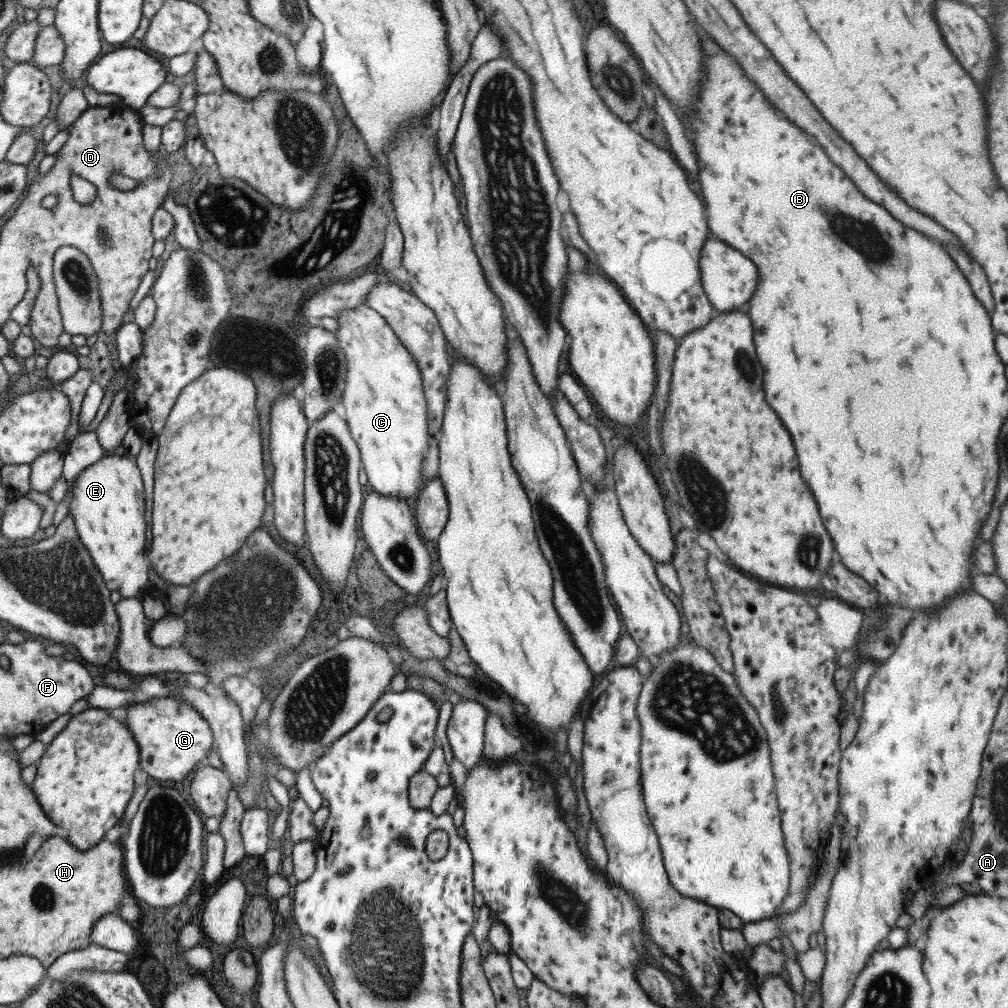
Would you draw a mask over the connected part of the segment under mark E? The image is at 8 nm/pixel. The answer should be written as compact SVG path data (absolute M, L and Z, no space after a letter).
M128 454L102 457L82 470L70 484L73 495L67 514L71 514L81 543L88 549L106 586L119 592L122 598L141 600L154 587L148 580L146 503L136 458Z

